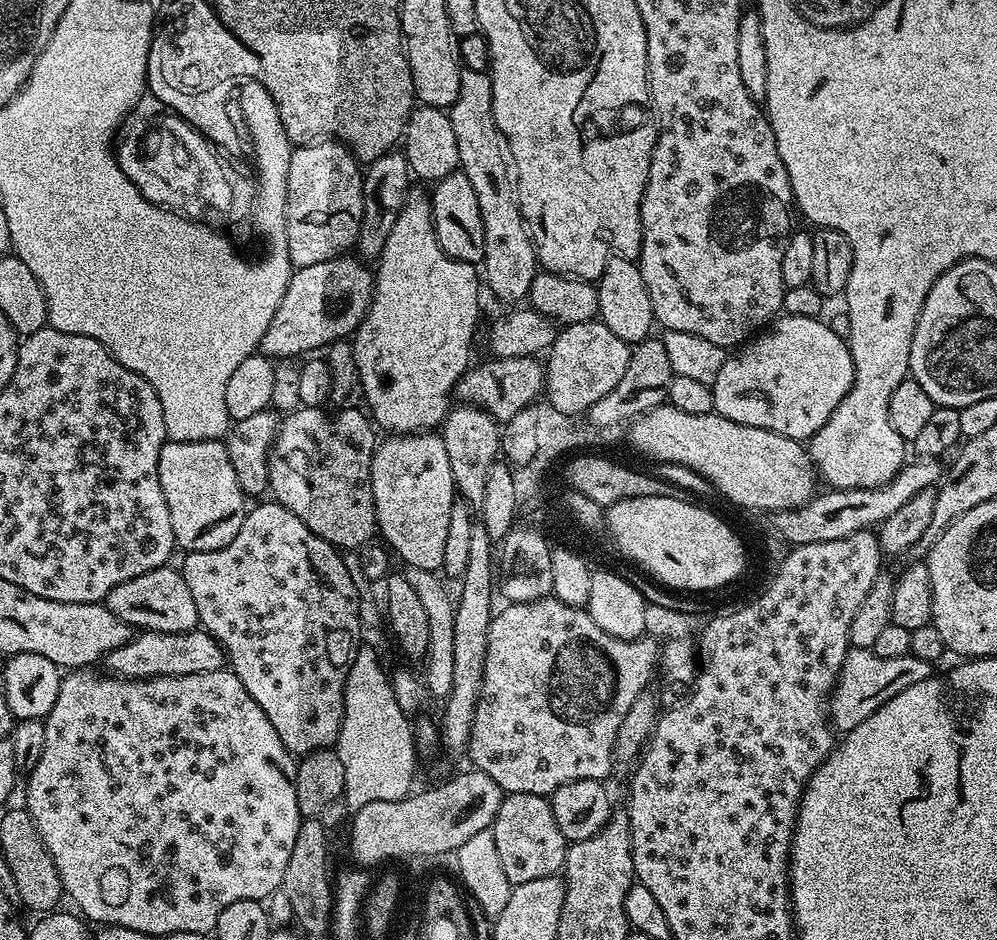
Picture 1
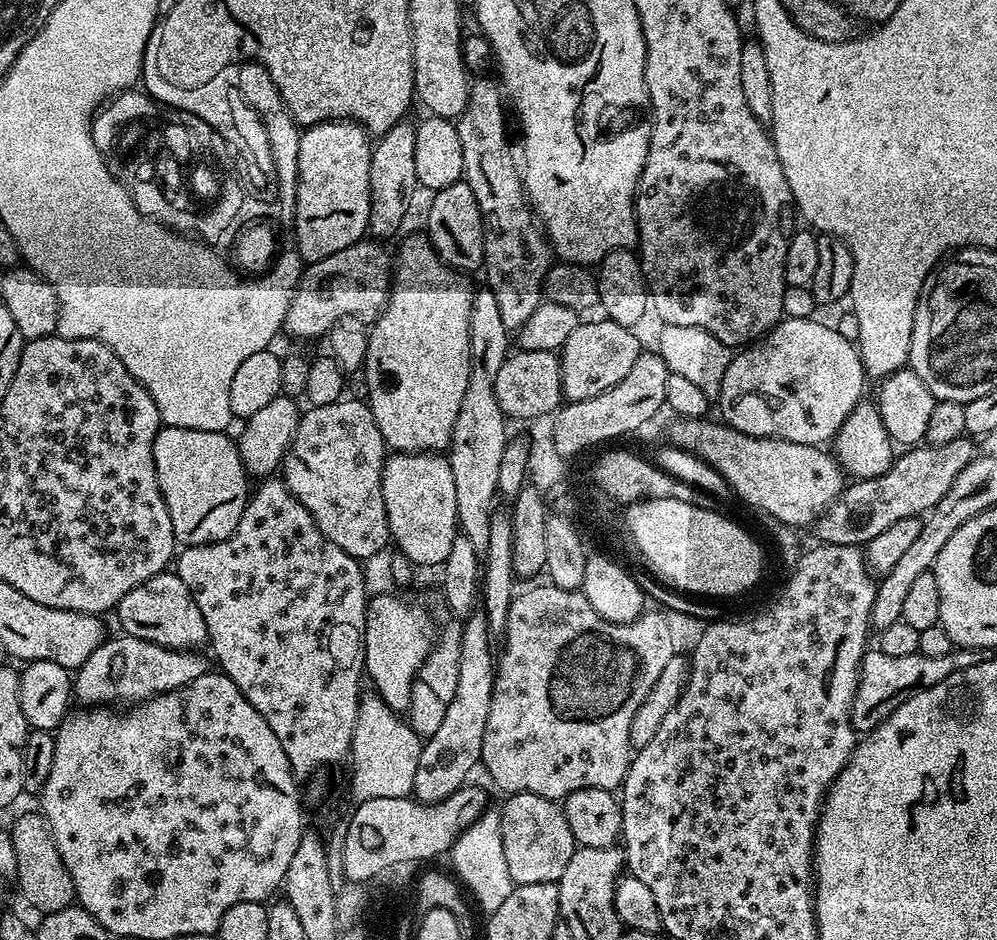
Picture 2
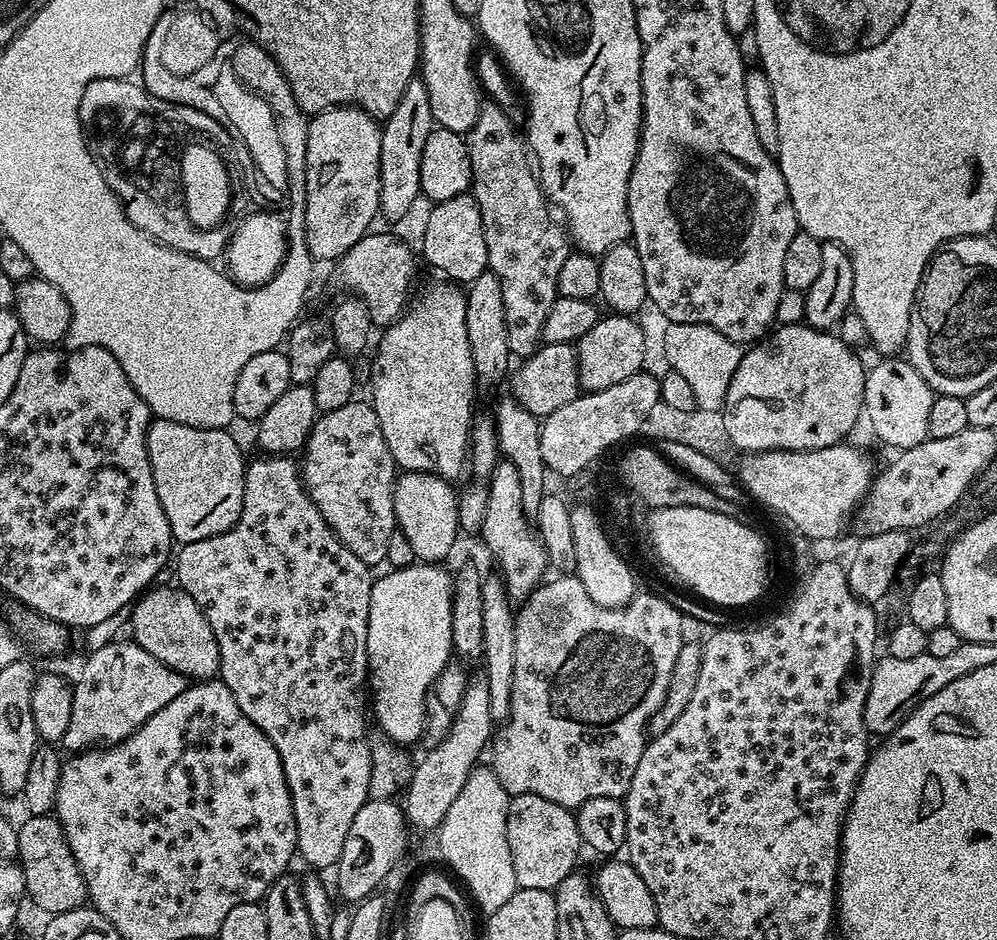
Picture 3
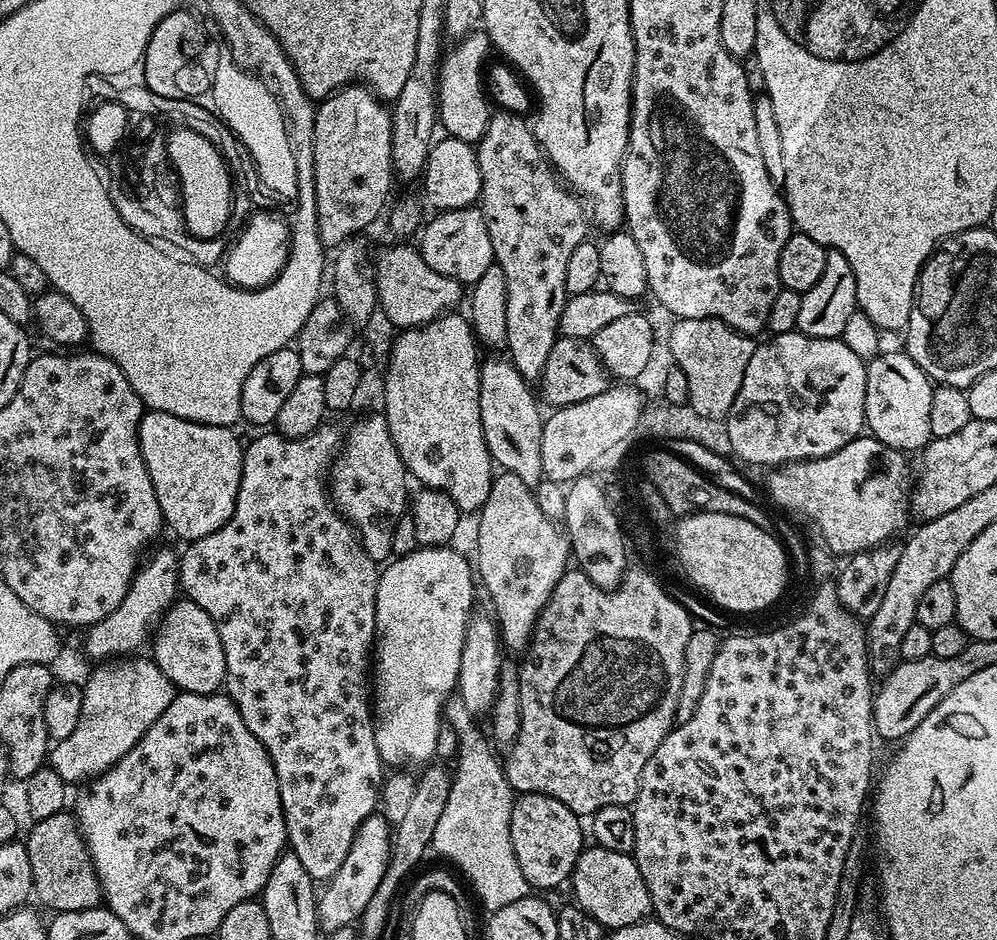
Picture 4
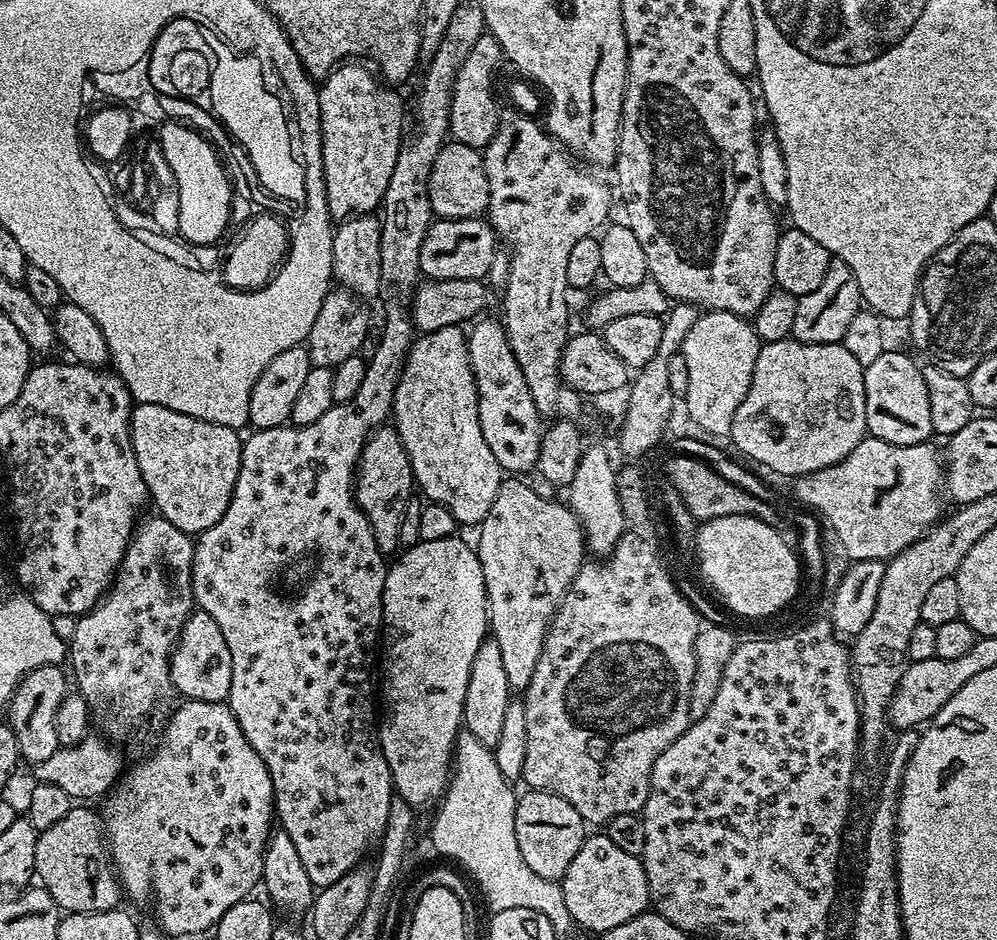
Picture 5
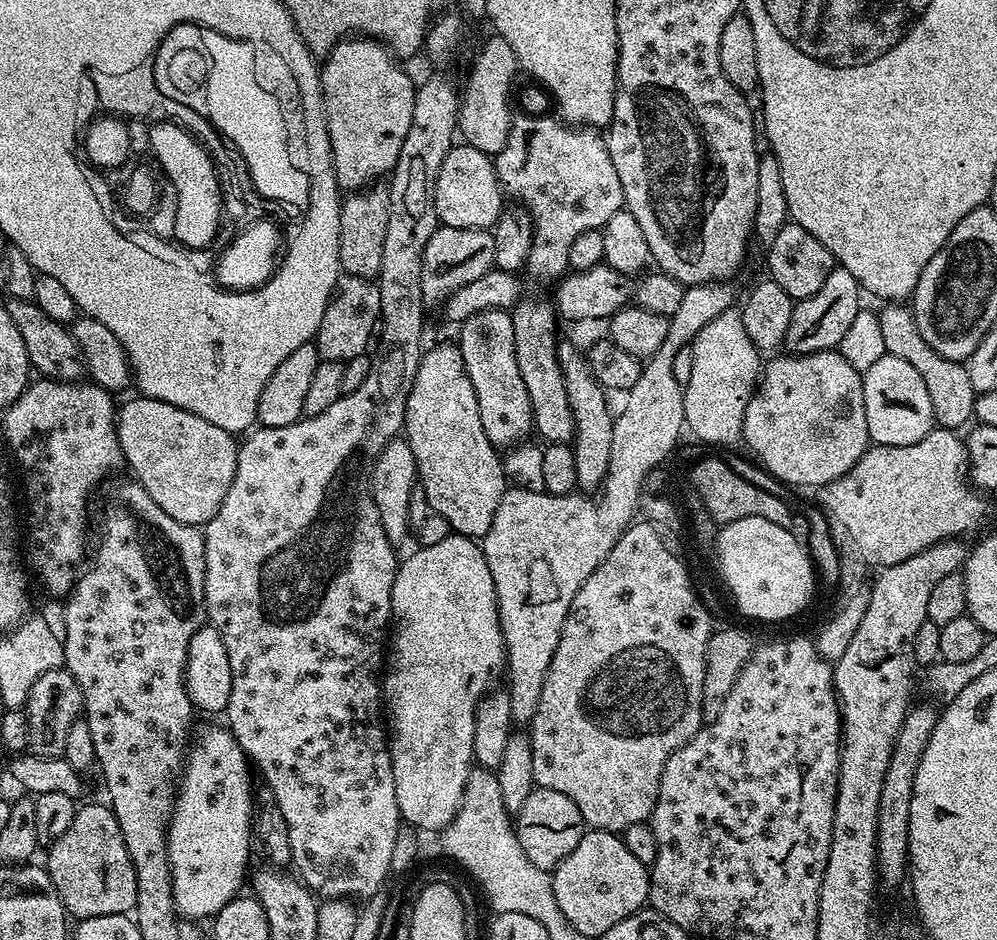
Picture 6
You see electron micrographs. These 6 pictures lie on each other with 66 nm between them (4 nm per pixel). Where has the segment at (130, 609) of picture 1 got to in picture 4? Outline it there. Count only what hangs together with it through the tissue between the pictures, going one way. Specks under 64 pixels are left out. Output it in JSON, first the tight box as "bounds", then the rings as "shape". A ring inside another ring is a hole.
{"bounds":[151,599,226,694],"shape":[[[177,599],[160,617],[151,648],[151,659],[156,661],[162,674],[166,674],[166,678],[170,678],[170,682],[180,692],[210,694],[221,691],[226,674],[226,654],[222,650],[222,638],[218,638],[218,630],[210,614],[206,614],[206,610],[202,610],[202,606],[198,606],[193,600]]]}

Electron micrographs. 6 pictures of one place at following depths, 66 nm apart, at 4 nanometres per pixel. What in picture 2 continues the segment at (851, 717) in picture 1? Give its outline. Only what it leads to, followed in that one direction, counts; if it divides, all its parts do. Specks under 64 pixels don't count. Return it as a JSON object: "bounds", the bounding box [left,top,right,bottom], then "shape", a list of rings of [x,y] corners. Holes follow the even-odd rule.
{"bounds":[852,648,981,734],"shape":[[[971,648],[953,651],[952,655],[946,658],[926,658],[919,654],[907,656],[906,658],[890,658],[890,654],[882,654],[879,650],[865,652],[864,660],[860,663],[860,681],[856,687],[854,702],[852,703],[852,725],[856,727],[857,733],[867,734],[873,732],[890,714],[894,714],[894,710],[898,710],[898,706],[903,700],[908,699],[917,689],[934,686],[938,682],[942,682],[957,668],[969,668],[977,664],[981,659],[981,653]]]}

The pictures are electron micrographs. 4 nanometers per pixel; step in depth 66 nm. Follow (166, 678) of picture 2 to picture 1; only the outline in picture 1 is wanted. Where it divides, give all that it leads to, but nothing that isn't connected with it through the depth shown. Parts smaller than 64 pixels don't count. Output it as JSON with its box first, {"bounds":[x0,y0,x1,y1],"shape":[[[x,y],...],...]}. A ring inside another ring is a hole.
{"bounds":[102,630,226,680],"shape":[[[203,630],[191,632],[146,632],[133,635],[118,650],[108,653],[102,661],[111,675],[125,680],[149,680],[151,676],[206,674],[224,668],[226,657],[214,637]]]}

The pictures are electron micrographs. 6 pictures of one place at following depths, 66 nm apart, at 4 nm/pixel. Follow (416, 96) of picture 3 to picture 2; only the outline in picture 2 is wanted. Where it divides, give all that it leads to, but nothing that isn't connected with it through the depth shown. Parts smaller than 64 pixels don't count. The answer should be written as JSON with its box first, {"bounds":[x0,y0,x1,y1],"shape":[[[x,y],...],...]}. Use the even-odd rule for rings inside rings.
{"bounds":[368,119,418,237],"shape":[[[411,119],[399,120],[391,130],[375,141],[370,158],[370,218],[368,232],[373,237],[392,236],[408,216],[408,203],[418,192],[414,170],[416,124]]]}

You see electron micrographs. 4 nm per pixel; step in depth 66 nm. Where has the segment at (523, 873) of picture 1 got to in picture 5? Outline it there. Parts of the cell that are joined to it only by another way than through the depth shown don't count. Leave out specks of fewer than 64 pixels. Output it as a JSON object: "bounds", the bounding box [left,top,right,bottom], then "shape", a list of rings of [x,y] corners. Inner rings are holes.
{"bounds":[514,788,586,880],"shape":[[[537,788],[519,793],[514,810],[514,833],[518,842],[519,853],[523,861],[546,880],[563,880],[570,862],[574,862],[574,854],[584,845],[586,839],[586,821],[580,817],[578,810],[566,802],[566,798],[558,798],[553,792],[543,792]]]}

